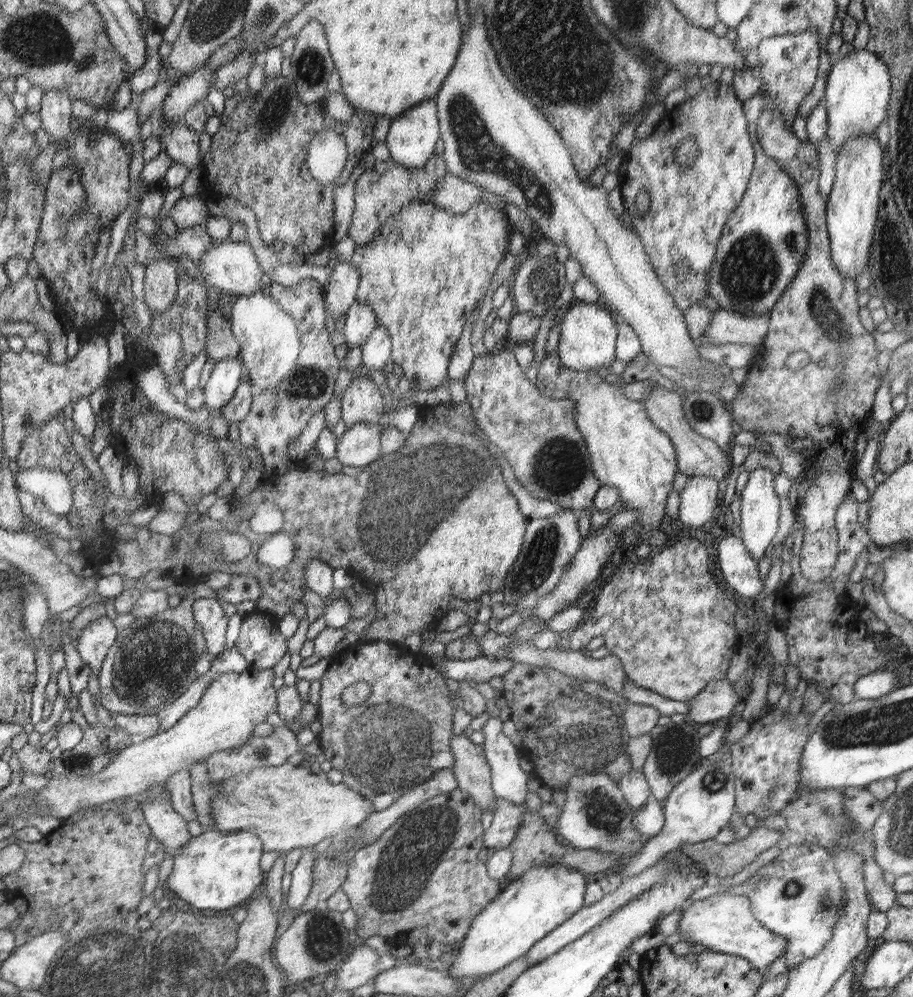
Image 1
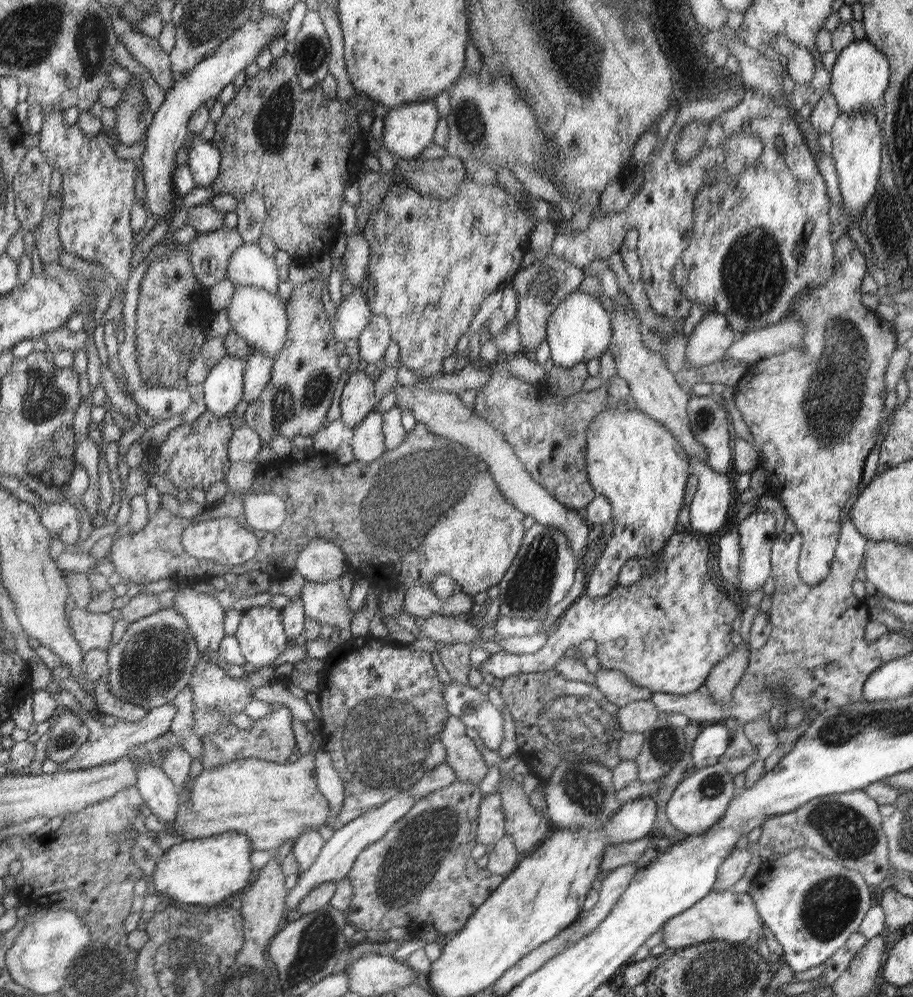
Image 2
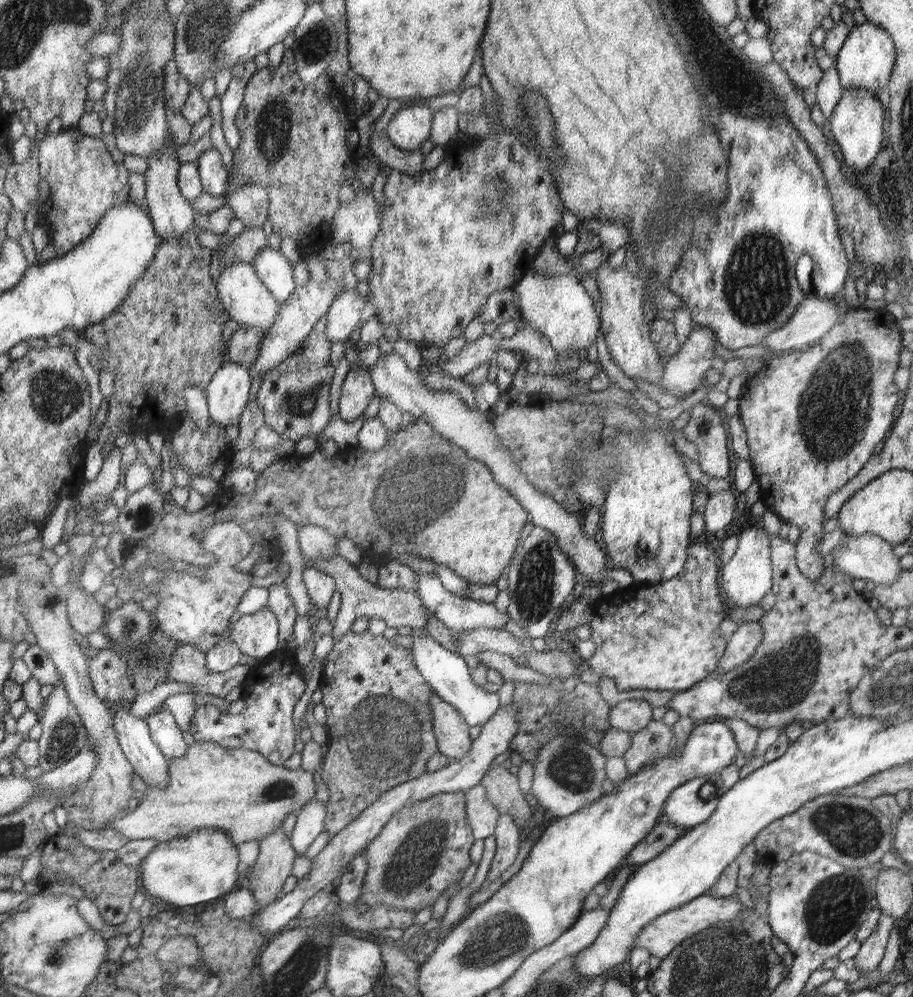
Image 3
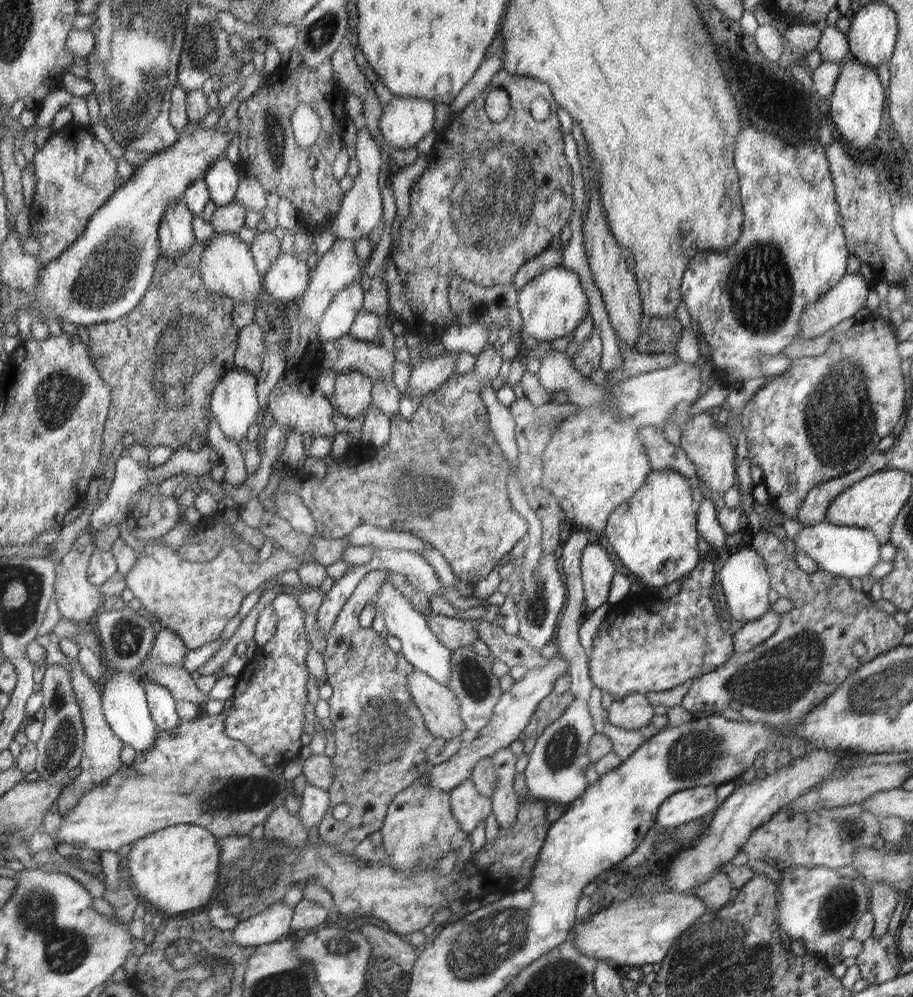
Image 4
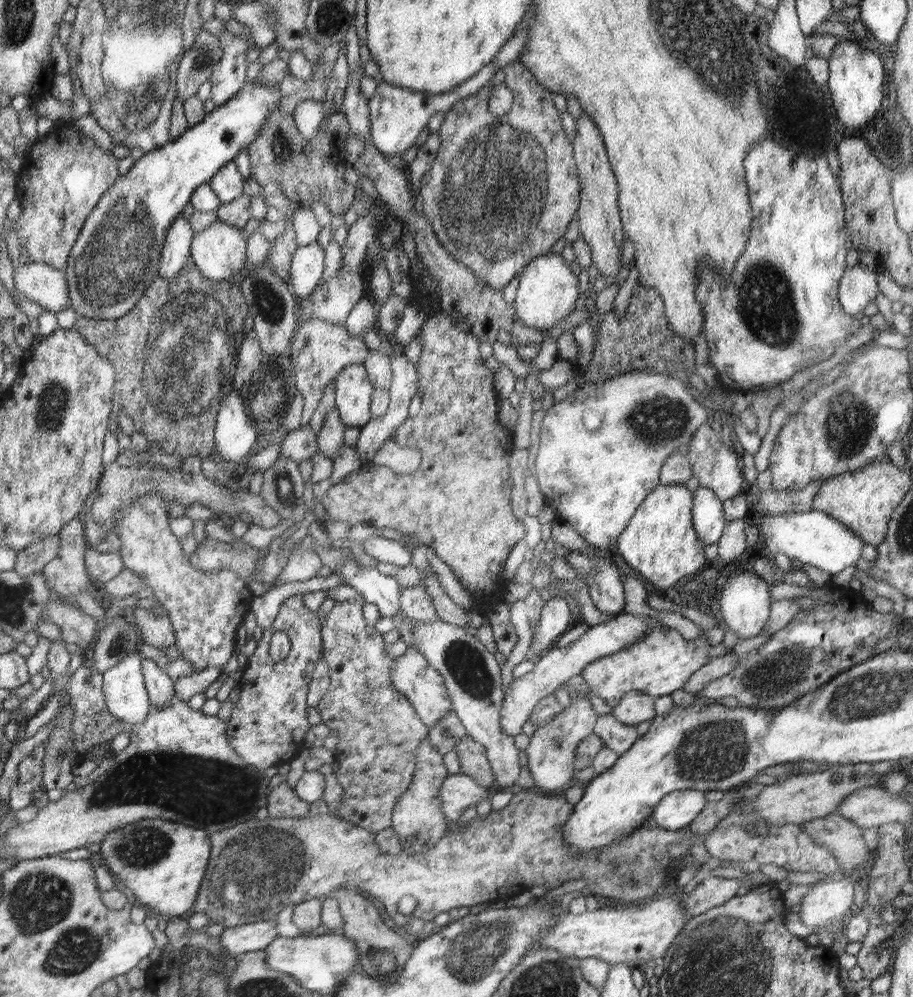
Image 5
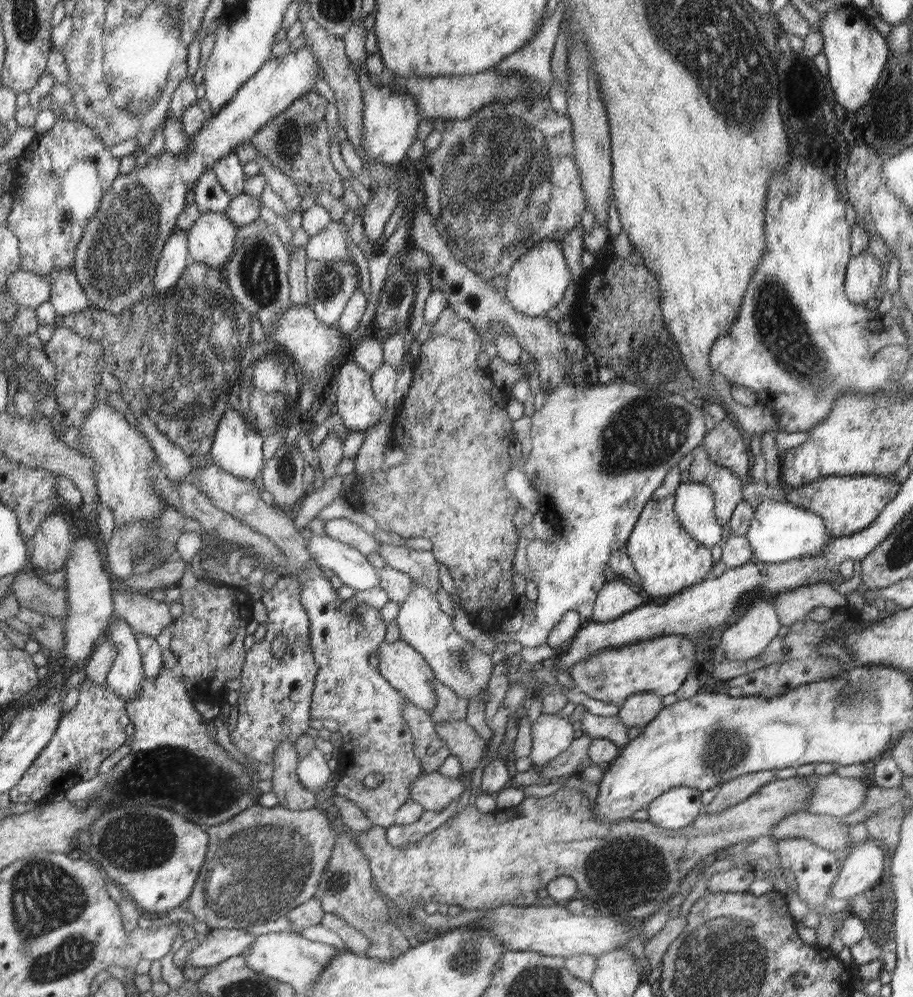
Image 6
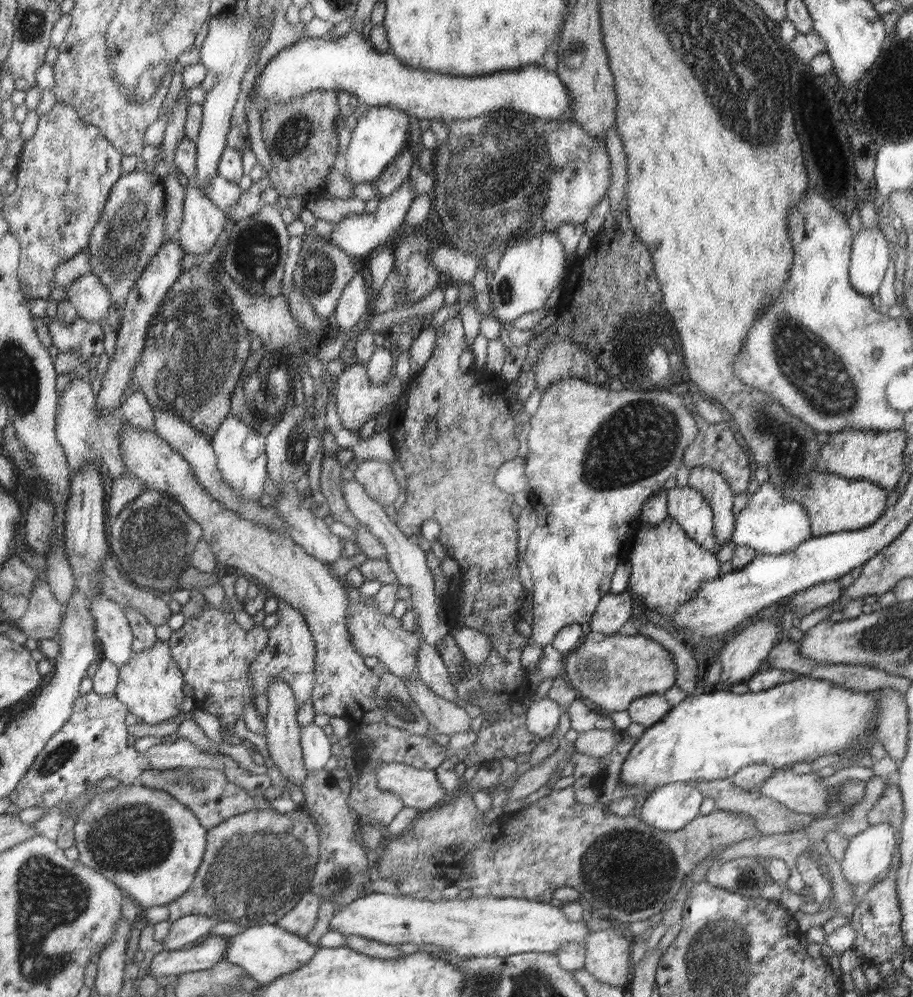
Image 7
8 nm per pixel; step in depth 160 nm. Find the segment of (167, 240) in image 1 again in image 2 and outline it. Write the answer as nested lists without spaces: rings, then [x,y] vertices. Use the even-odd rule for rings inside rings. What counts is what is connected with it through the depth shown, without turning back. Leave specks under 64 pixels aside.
[[[223,227],[208,234],[198,233],[196,238],[187,244],[190,263],[193,264],[197,280],[210,289],[226,279],[230,258],[242,244],[242,237],[236,229]]]

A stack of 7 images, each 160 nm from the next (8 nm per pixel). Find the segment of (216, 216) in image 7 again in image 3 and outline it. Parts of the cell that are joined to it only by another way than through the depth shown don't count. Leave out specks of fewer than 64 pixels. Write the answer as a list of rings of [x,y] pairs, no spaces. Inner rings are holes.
[[[238,262],[226,264],[221,272],[217,272],[218,294],[222,302],[225,303],[225,309],[230,318],[236,320],[241,328],[254,329],[263,336],[272,328],[273,322],[280,312],[280,302],[274,296],[272,291],[262,283],[258,277],[256,268],[251,263]]]

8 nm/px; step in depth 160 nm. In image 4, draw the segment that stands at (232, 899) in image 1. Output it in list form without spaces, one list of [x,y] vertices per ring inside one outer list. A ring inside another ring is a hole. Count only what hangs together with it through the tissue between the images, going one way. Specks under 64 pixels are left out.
[[[172,826],[135,840],[129,854],[122,859],[121,865],[128,869],[130,874],[133,874],[140,898],[145,903],[154,906],[155,911],[172,915],[191,912],[202,908],[202,904],[206,904],[218,889],[219,869],[222,869],[220,839],[212,831],[208,831],[202,826]]]

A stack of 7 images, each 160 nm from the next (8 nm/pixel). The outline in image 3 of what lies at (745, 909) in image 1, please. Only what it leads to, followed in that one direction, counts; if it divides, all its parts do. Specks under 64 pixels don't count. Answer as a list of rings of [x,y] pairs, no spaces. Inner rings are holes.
[[[707,893],[702,897],[695,898],[695,900],[689,902],[689,904],[682,905],[681,908],[675,908],[674,910],[663,914],[663,916],[658,917],[657,920],[651,922],[651,924],[647,924],[647,926],[645,926],[645,930],[641,930],[641,934],[639,934],[639,938],[637,938],[637,945],[648,949],[650,957],[658,957],[662,960],[669,957],[673,950],[690,936],[694,936],[695,934],[713,926],[729,925],[734,921],[742,921],[737,920],[737,918],[741,916],[741,912],[743,912],[743,910],[745,910],[745,906],[737,899],[733,899],[732,897],[716,898],[716,896]]]

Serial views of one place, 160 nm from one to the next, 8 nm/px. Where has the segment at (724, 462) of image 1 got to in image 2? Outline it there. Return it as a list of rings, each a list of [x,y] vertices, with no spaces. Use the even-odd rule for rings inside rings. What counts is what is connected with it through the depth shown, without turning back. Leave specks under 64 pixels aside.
[[[615,302],[614,304],[613,311],[610,312],[613,323],[613,340],[610,342],[608,351],[616,362],[618,376],[628,383],[631,390],[630,397],[635,401],[638,409],[650,415],[650,418],[657,419],[662,426],[666,426],[672,431],[689,455],[690,461],[692,458],[699,458],[708,463],[709,450],[698,440],[689,425],[688,406],[693,395],[692,392],[684,390],[676,383],[674,373],[666,368],[660,353],[652,353],[644,346],[642,341],[644,330],[641,330],[644,327],[637,317],[637,312],[634,310],[627,315],[624,309],[617,307]]]

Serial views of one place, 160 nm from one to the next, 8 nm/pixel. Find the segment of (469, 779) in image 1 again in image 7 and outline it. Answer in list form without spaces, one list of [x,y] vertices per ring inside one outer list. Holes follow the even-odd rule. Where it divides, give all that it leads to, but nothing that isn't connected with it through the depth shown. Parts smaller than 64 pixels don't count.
[[[344,576],[338,577],[350,594],[350,609],[347,612],[350,624],[351,638],[354,646],[366,656],[376,656],[380,665],[406,682],[408,676],[417,674],[419,662],[419,634],[406,631],[400,627],[400,619],[390,612],[381,612],[371,597],[362,597],[358,593],[358,587],[347,585]]]

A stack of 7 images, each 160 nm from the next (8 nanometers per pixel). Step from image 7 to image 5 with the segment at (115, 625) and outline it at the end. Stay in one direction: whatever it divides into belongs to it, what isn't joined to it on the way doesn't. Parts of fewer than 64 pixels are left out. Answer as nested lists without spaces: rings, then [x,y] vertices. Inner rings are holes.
[[[138,650],[106,670],[104,690],[110,714],[130,728],[144,725],[152,700],[145,688],[144,658]]]

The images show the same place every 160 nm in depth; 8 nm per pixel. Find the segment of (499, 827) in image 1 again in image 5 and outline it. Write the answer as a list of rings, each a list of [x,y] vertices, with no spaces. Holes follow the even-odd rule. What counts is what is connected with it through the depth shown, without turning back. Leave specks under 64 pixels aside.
[[[450,774],[441,789],[442,814],[450,822],[457,822],[468,806],[477,806],[482,799],[492,797],[493,792],[482,788],[471,776]]]

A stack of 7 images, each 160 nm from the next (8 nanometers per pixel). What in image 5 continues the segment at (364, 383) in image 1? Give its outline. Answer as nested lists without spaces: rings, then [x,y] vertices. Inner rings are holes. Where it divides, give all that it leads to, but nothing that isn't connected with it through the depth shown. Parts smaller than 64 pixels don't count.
[[[362,364],[345,366],[333,380],[335,408],[345,426],[363,427],[372,418],[373,381]]]

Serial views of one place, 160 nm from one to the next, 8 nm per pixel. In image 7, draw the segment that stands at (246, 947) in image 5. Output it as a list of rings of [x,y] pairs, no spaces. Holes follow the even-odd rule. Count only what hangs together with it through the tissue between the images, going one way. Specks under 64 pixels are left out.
[[[211,935],[190,949],[157,950],[145,975],[172,979],[186,973],[209,970],[224,960],[227,948],[228,937]]]

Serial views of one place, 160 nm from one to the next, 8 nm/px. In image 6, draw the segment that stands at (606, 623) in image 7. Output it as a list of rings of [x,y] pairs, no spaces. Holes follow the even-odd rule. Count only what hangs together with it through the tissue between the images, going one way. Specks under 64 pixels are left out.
[[[622,580],[606,581],[594,601],[593,616],[589,621],[612,622],[642,606],[646,600]]]

